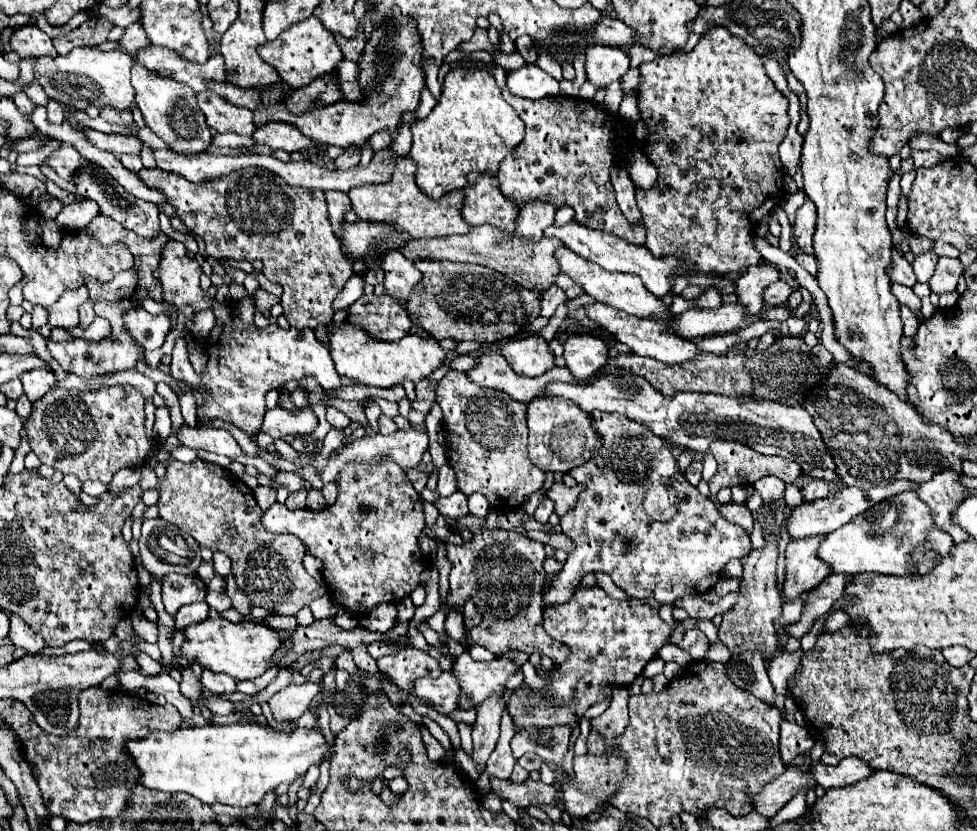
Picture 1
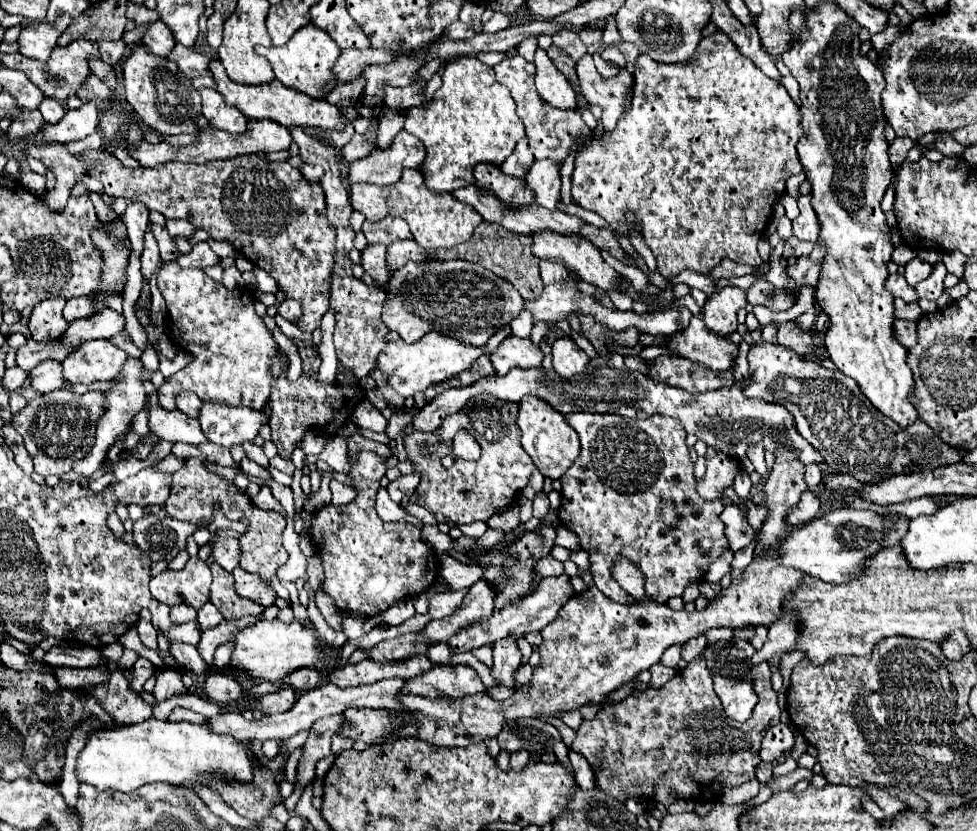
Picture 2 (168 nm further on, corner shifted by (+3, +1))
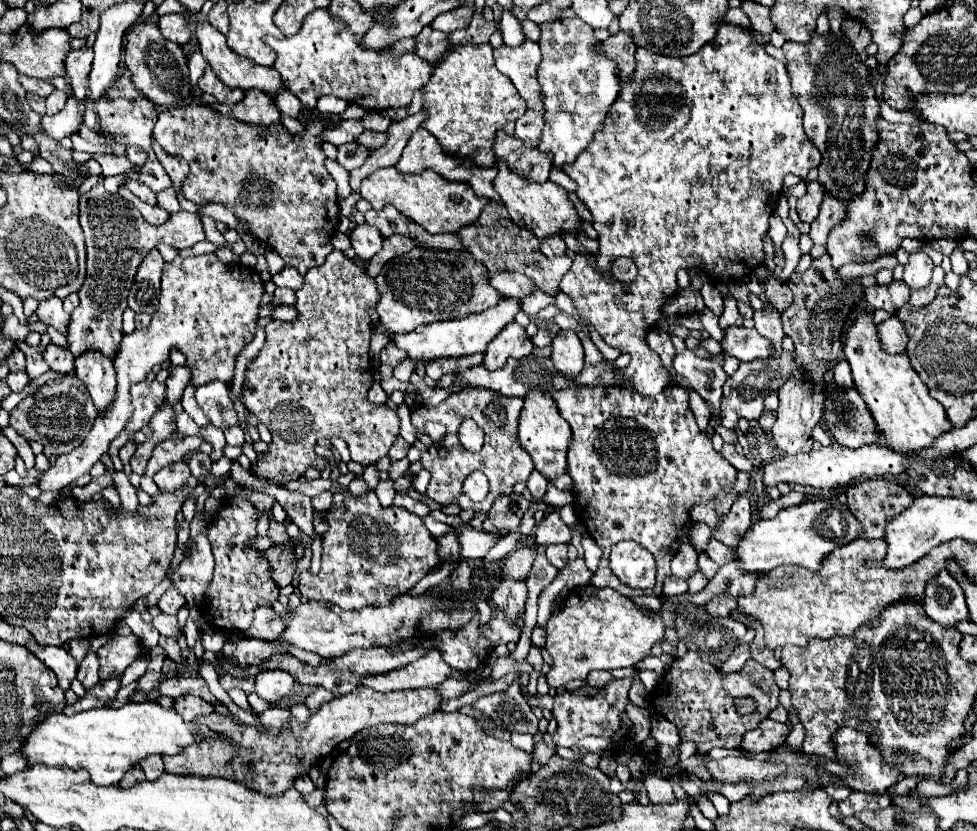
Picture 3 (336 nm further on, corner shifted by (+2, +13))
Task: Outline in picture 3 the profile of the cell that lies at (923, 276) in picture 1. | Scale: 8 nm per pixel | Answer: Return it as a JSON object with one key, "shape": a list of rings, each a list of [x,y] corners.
{"shape":[[[915,252],[909,258],[909,264],[905,266],[903,282],[909,288],[925,288],[931,282],[931,272],[933,272],[933,262],[927,254]]]}

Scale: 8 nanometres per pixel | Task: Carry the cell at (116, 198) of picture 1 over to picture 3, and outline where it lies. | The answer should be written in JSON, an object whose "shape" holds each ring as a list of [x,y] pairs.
{"shape":[[[155,248],[141,262],[133,288],[131,288],[131,296],[129,296],[129,308],[135,314],[141,314],[141,312],[153,314],[157,310],[163,264],[165,264],[165,260],[161,258],[159,250],[155,250]]]}

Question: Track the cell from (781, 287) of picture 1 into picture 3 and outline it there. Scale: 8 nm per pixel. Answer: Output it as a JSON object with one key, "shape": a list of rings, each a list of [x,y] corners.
{"shape":[[[825,194],[823,202],[821,202],[819,216],[811,222],[809,236],[813,238],[815,244],[827,244],[827,232],[835,224],[839,224],[839,220],[843,220],[845,208],[847,208],[847,202],[845,200],[839,200],[835,196],[831,196],[831,194]]]}

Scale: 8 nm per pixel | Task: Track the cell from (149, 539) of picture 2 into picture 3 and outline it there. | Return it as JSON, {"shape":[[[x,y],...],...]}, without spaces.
{"shape":[[[113,470],[111,478],[113,478],[113,488],[119,492],[121,506],[123,506],[127,512],[137,512],[137,508],[139,508],[139,500],[137,500],[137,494],[135,494],[133,484],[131,484],[129,478],[125,476],[125,472],[123,472],[123,470],[121,470],[121,472]]]}

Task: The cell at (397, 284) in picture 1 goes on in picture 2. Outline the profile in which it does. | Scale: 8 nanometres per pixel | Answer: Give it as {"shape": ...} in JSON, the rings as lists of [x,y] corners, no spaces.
{"shape":[[[374,246],[374,248],[364,248],[362,250],[362,268],[382,288],[386,288],[386,284],[392,278],[392,270],[386,264],[386,248],[382,248],[382,246]]]}

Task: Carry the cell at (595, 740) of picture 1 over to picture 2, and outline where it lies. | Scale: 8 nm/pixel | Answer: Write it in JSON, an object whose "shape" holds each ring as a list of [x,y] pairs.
{"shape":[[[696,656],[684,670],[678,670],[676,676],[674,676],[666,686],[662,686],[662,688],[648,688],[648,690],[636,690],[632,696],[628,696],[628,698],[616,702],[614,706],[608,706],[608,708],[604,708],[602,712],[598,712],[594,720],[582,722],[580,728],[576,730],[576,738],[574,738],[574,742],[572,742],[572,750],[574,750],[574,752],[580,752],[580,754],[588,760],[588,764],[590,764],[590,768],[592,768],[592,772],[594,772],[596,788],[604,790],[606,794],[614,796],[614,798],[620,800],[620,802],[626,802],[628,798],[636,798],[636,796],[650,796],[654,802],[660,802],[660,804],[672,804],[672,802],[676,802],[678,798],[686,798],[686,800],[716,800],[716,798],[722,798],[726,790],[736,788],[736,786],[742,786],[744,782],[756,778],[756,768],[758,768],[760,762],[762,762],[762,758],[760,758],[760,744],[762,744],[764,732],[772,726],[772,722],[778,722],[778,720],[780,720],[778,698],[776,698],[776,692],[772,690],[772,682],[770,682],[770,676],[772,676],[770,666],[768,666],[766,662],[754,666],[754,668],[752,668],[752,676],[754,676],[754,688],[756,688],[756,692],[758,692],[758,704],[756,704],[756,708],[754,708],[750,720],[746,720],[744,724],[740,724],[740,722],[736,722],[736,720],[730,720],[730,718],[724,714],[722,702],[718,700],[718,696],[716,696],[716,692],[714,692],[712,678],[710,678],[710,672],[708,672],[708,668],[706,668],[706,660],[704,660],[704,656]]]}

